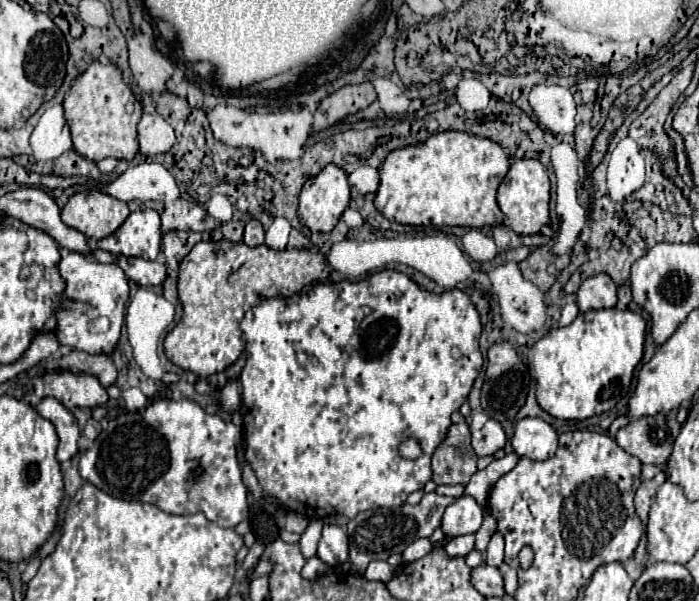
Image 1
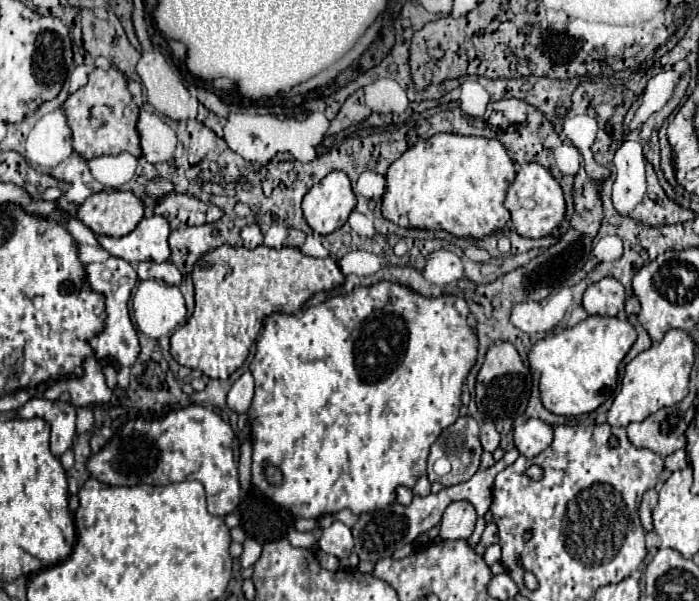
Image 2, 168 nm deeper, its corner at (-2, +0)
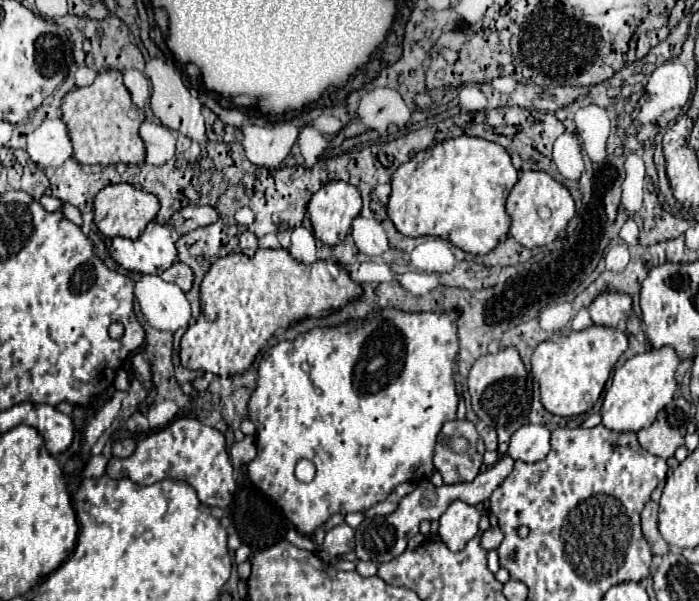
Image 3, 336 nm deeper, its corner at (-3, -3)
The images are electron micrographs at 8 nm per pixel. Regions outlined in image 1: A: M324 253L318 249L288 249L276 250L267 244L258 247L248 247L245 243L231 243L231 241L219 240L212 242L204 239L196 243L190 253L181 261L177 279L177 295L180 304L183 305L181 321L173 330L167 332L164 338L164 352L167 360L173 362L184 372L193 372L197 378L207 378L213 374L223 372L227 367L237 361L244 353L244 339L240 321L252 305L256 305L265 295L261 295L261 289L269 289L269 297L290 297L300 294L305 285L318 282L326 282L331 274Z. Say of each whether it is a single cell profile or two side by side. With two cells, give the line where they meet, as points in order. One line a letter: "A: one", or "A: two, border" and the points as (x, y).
A: one

